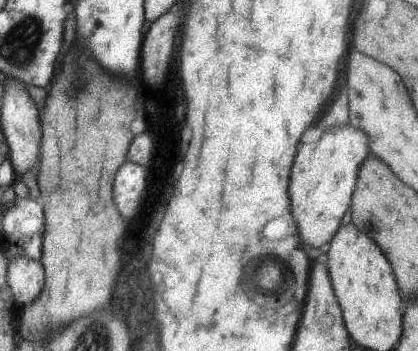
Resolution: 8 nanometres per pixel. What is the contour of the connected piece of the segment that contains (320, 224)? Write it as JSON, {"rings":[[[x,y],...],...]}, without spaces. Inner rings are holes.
{"rings":[[[332,126],[322,132],[322,136],[316,142],[304,144],[298,148],[292,170],[290,170],[290,182],[288,182],[288,200],[292,218],[298,229],[298,236],[302,245],[311,247],[322,246],[332,240],[336,230],[340,226],[340,218],[351,205],[352,192],[356,184],[356,174],[360,162],[369,154],[368,138],[362,130],[352,126]]]}

